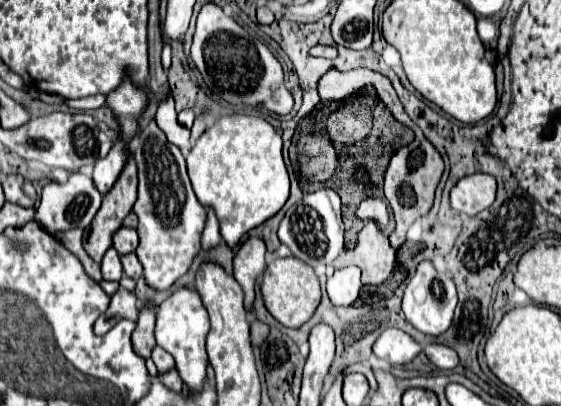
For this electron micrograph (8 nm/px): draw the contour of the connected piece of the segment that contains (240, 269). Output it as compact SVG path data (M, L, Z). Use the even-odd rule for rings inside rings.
M248 238L240 246L238 254L234 256L234 278L246 294L244 306L248 312L252 312L254 308L254 296L256 296L254 284L256 284L258 274L262 272L264 256L266 256L266 246L260 238Z

